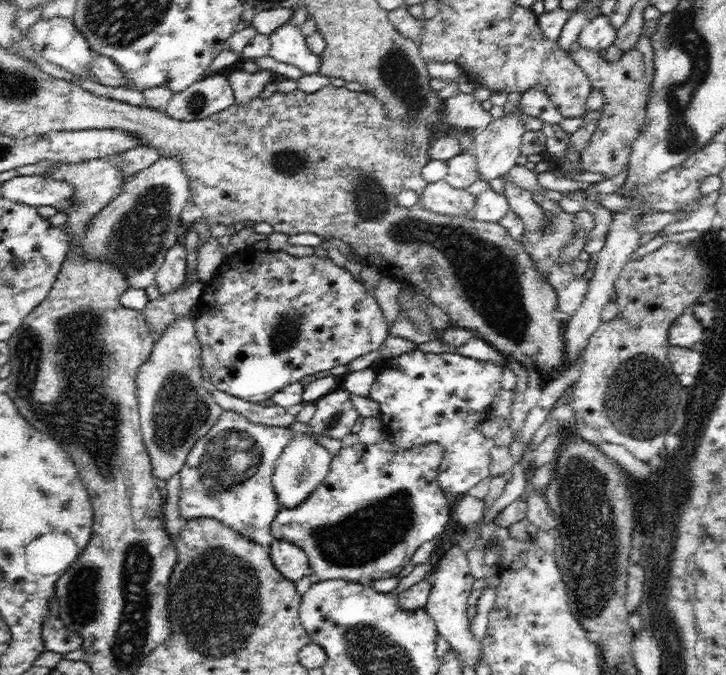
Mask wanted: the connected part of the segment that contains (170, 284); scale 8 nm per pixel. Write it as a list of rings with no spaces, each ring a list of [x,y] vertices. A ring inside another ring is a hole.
[[[184,244],[174,245],[165,256],[164,264],[158,269],[154,286],[159,295],[175,293],[186,280],[189,269],[187,250]]]

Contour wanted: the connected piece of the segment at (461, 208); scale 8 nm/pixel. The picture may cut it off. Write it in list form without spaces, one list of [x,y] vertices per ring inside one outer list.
[[[445,179],[428,181],[420,202],[429,211],[444,216],[464,216],[476,206],[477,196],[470,194],[465,187],[456,188]]]

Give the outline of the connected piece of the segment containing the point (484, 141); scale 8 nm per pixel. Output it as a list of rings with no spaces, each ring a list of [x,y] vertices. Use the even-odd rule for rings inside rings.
[[[506,115],[495,120],[484,132],[473,133],[471,145],[477,160],[476,180],[490,182],[504,178],[520,158],[520,142],[524,128],[519,118]]]

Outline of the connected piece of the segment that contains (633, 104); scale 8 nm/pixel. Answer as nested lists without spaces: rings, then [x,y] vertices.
[[[579,40],[570,46],[568,51],[588,77],[591,88],[598,89],[604,95],[602,120],[581,154],[584,170],[602,173],[606,178],[614,176],[629,162],[632,141],[640,134],[645,120],[646,86],[650,76],[654,80],[654,66],[648,66],[646,70],[644,56],[636,48],[623,53],[614,62],[606,62],[601,52],[587,49]]]

